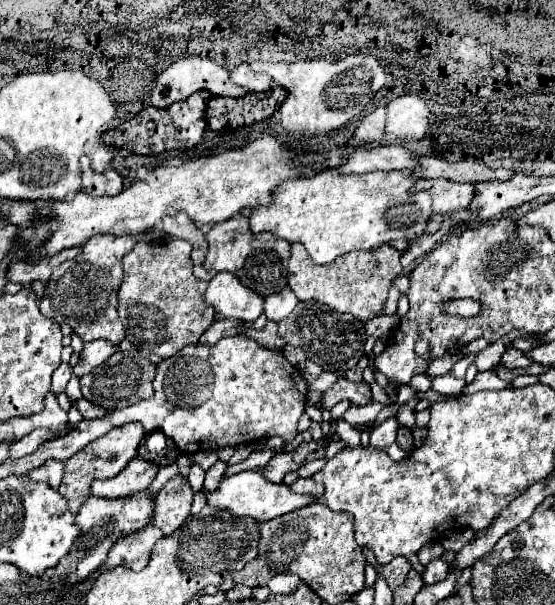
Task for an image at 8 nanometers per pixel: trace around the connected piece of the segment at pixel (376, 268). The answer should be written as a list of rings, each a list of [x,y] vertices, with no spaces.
[[[292,243],[292,255],[288,261],[288,285],[302,299],[318,299],[340,313],[352,313],[362,323],[382,315],[384,301],[388,297],[388,289],[392,279],[402,273],[400,265],[400,251],[392,249],[390,245],[378,247],[374,253],[370,251],[352,251],[328,265],[316,265],[308,257],[302,245]]]

